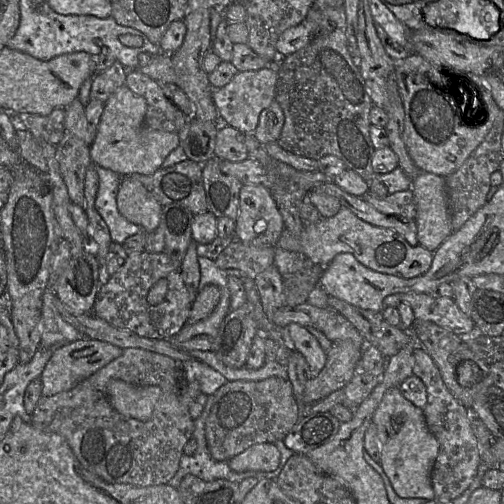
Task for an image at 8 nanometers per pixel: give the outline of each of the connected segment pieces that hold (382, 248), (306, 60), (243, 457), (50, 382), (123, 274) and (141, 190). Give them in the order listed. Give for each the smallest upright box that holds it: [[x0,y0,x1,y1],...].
[[276,206,434,278],[275,5,376,186],[228,443,280,472],[41,338,122,396],[91,252,197,339],[117,176,161,233]]

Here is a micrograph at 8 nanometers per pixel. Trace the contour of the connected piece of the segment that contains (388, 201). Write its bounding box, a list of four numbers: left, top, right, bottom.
[362,189,416,220]

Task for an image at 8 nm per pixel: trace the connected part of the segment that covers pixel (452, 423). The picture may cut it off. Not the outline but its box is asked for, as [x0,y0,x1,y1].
[412,347,481,500]

